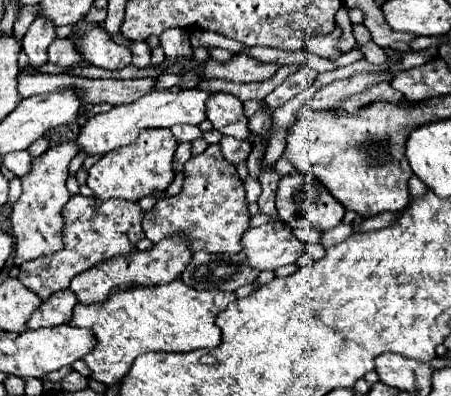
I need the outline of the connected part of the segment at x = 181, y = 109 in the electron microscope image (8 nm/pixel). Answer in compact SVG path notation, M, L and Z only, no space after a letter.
M157 90L151 92L137 102L115 106L109 112L95 114L87 118L87 122L81 126L79 134L75 136L75 144L79 144L79 152L85 152L87 156L107 154L119 146L125 146L129 142L135 142L139 132L145 128L171 128L175 124L201 124L205 120L205 102L209 98L209 92L203 90L181 90L177 94L169 90Z

